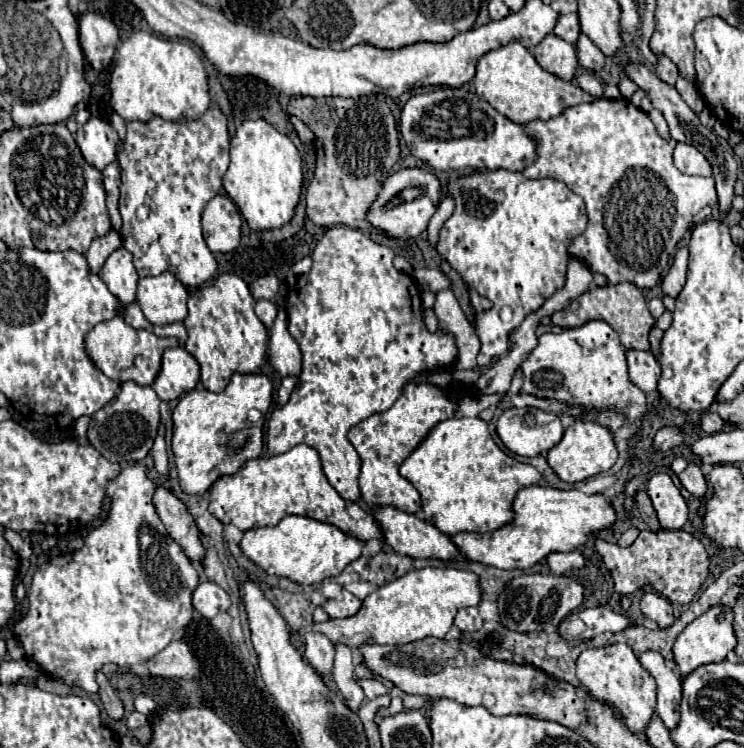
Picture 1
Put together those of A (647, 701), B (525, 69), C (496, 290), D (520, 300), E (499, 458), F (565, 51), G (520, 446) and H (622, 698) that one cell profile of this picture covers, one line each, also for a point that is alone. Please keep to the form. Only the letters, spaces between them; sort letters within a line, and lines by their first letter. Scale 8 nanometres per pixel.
A H
B
C D
E
F
G

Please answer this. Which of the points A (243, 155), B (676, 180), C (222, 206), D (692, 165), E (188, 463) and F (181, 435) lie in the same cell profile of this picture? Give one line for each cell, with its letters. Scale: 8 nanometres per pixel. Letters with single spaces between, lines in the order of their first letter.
A
B
C
D
E F

